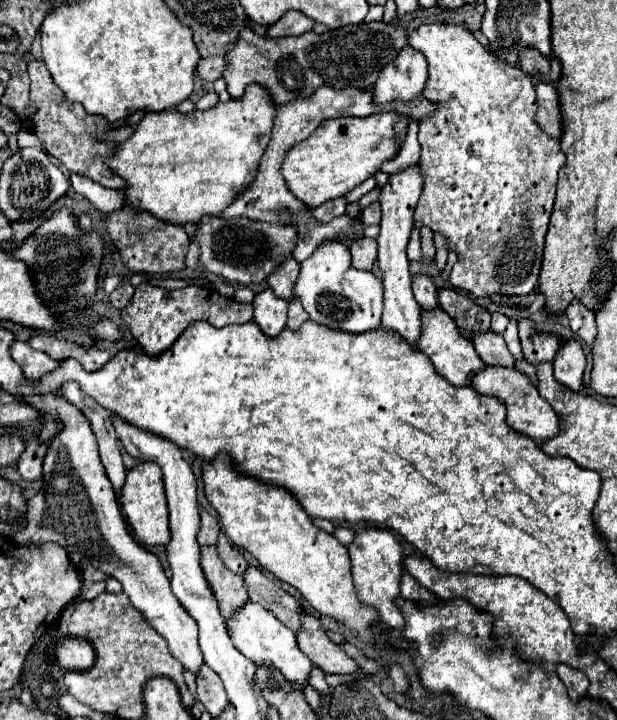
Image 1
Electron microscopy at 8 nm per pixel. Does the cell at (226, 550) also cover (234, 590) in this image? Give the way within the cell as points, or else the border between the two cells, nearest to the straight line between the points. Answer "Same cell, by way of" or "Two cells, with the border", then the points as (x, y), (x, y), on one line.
Two cells, with the border (216, 547), (226, 568), (229, 568), (234, 574), (243, 576)

